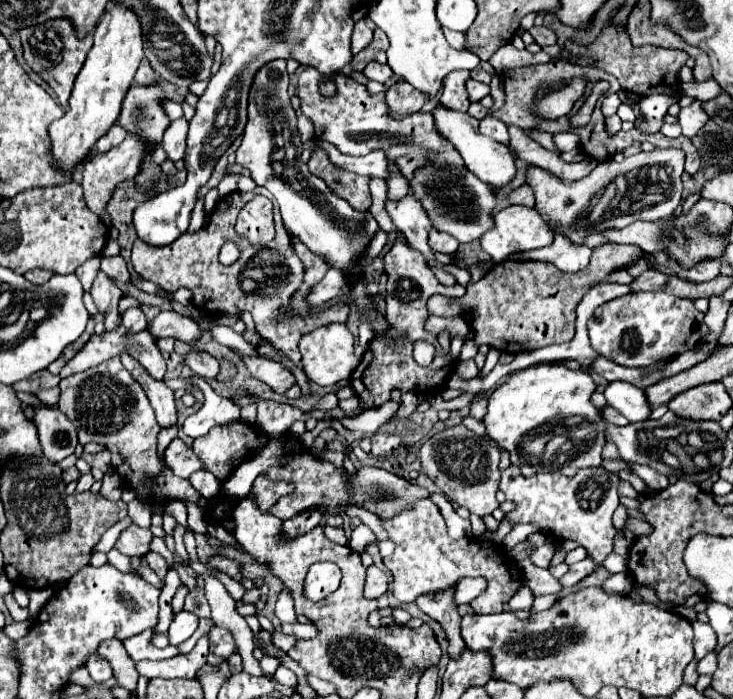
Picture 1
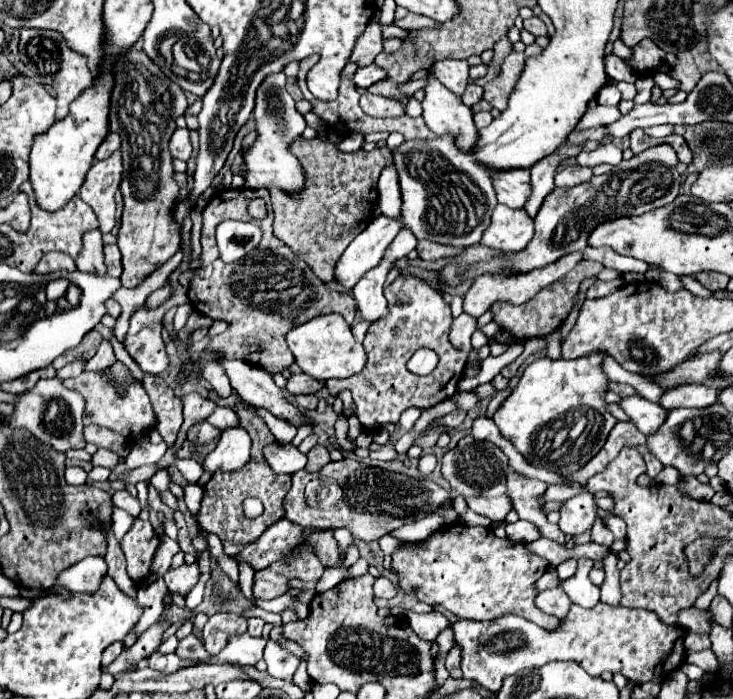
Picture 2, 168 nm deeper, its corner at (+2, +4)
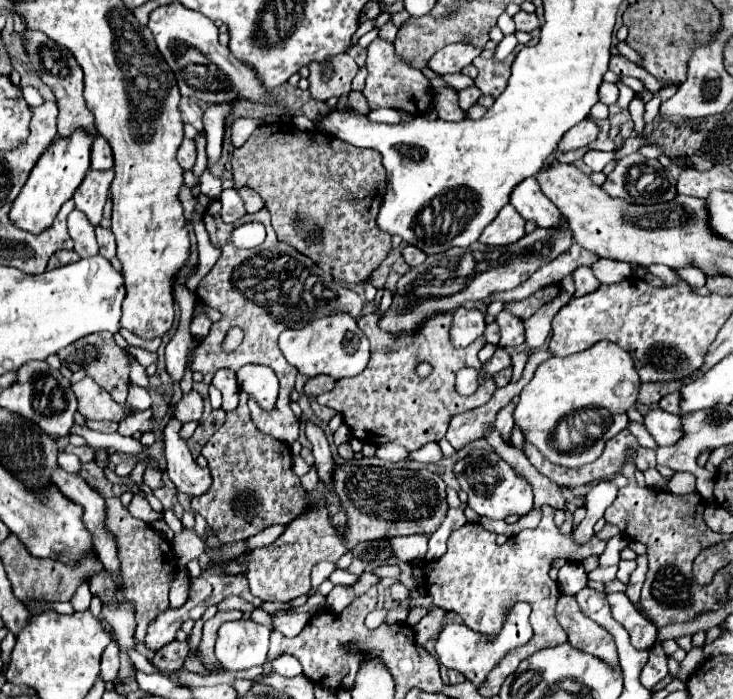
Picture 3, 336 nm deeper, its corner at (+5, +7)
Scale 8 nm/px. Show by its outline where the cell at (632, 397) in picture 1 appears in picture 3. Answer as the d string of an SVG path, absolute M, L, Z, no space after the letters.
M649 410L649 414L645 414L645 428L659 446L673 446L673 442L683 436L681 418L665 410Z

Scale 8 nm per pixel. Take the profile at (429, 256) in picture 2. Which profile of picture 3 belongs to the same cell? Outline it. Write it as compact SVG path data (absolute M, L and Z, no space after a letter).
M405 246L405 248L403 248L403 260L405 260L409 266L419 266L419 264L423 264L425 256L427 256L427 254L423 254L423 252L421 252L419 248L415 248L415 246Z

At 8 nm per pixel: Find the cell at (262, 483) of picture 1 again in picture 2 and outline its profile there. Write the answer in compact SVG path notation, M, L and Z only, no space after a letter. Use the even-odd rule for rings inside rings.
M242 401L236 403L234 411L238 413L240 427L244 427L250 433L252 440L250 461L238 471L214 473L212 479L208 481L208 485L204 487L204 499L202 499L202 507L198 513L200 527L206 529L208 533L216 533L224 545L226 555L230 555L230 557L236 557L246 545L250 545L250 541L256 541L264 533L264 529L268 529L272 523L276 523L278 519L284 517L282 501L292 485L290 475L276 475L270 469L270 465L264 461L263 448L274 441L274 435L270 433L266 423L260 417L256 417L254 413L250 413ZM246 497L258 497L264 503L264 513L258 519L244 519L242 501Z

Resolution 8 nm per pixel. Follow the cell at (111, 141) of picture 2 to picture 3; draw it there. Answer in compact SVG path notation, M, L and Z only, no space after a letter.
M97 136L91 146L91 168L93 170L109 170L113 168L111 146L103 136Z

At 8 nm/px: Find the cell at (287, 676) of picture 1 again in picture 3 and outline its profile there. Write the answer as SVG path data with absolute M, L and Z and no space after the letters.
M279 656L277 660L273 660L273 670L281 676L299 676L299 674L303 674L299 662L293 656Z

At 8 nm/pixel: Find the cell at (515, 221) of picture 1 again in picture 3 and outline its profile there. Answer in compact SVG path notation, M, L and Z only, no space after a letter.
M507 204L499 212L499 216L483 230L479 242L491 246L507 246L523 236L525 236L525 222L523 218L519 218L517 210L511 204Z

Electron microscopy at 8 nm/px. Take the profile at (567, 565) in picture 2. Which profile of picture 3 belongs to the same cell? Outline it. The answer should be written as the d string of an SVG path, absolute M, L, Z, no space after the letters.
M567 562L563 568L559 568L559 588L563 594L577 594L579 590L583 590L583 586L587 586L587 574L583 570L581 564L577 562Z

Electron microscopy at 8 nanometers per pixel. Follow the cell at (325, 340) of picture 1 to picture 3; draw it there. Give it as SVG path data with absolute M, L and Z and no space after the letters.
M335 314L309 322L301 330L285 330L279 336L279 348L285 354L287 362L295 366L301 374L313 378L327 374L333 378L357 376L369 362L369 342L367 336L359 330L357 320L349 314Z

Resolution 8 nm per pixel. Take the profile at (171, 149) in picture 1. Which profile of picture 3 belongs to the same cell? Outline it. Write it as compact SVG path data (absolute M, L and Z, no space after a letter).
M183 140L181 148L179 148L179 164L183 170L193 170L195 166L195 158L197 158L197 148L193 140Z

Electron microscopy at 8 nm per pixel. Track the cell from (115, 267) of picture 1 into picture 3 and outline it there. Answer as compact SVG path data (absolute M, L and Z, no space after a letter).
M97 226L95 234L97 234L97 242L99 242L99 252L107 260L113 260L115 258L115 238L113 238L113 232L109 228Z

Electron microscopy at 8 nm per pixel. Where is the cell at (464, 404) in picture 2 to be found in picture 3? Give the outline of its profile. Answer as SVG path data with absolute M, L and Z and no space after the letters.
M497 348L495 356L487 364L483 364L483 372L495 374L495 372L505 370L505 368L511 368L511 366L513 366L513 362L511 362L511 356L507 354L507 350L505 348Z

